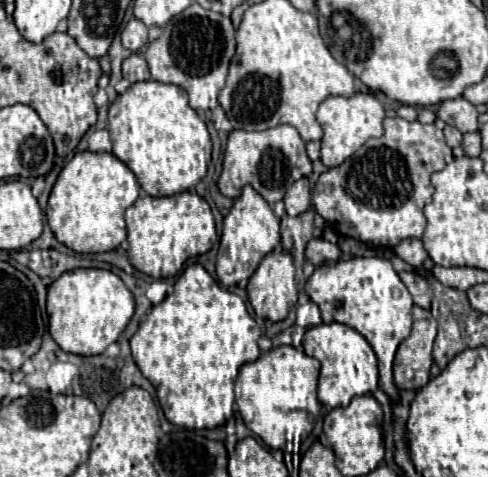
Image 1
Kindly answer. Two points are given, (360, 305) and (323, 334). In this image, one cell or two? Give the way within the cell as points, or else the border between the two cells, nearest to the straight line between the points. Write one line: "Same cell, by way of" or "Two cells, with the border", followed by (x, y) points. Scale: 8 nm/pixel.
Two cells, with the border (323, 322), (326, 324), (341, 323), (341, 325), (347, 325), (347, 327), (352, 327), (367, 339), (377, 356), (378, 372), (380, 372), (379, 387)

